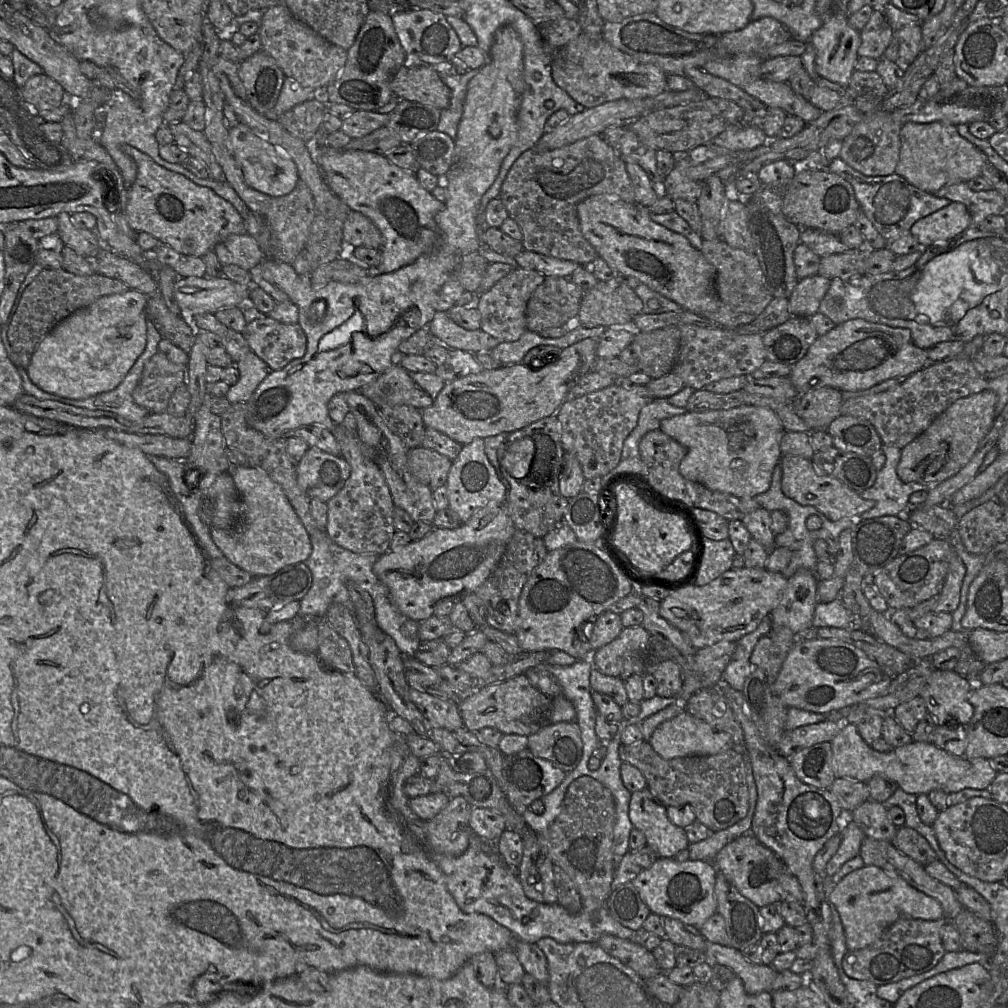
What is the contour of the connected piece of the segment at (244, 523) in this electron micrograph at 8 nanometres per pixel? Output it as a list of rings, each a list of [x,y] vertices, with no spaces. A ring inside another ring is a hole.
[[[232,466],[228,472],[233,478],[241,501],[239,523],[231,529],[210,528],[215,545],[233,564],[250,573],[254,578],[272,575],[282,568],[304,562],[312,553],[310,535],[279,484],[264,471],[251,466]]]

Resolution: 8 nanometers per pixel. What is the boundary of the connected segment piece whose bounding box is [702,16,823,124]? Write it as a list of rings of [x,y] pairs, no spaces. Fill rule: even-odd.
[[[762,17],[757,20],[751,20],[740,30],[720,34],[717,38],[727,48],[727,55],[730,57],[707,62],[702,68],[706,73],[725,79],[738,86],[761,101],[767,108],[780,108],[787,115],[802,118],[806,124],[816,120],[823,113],[809,100],[795,93],[787,82],[773,82],[762,75],[761,67],[763,62],[766,59],[771,59],[767,58],[767,51],[774,45],[792,39],[791,32],[784,24],[772,17]]]

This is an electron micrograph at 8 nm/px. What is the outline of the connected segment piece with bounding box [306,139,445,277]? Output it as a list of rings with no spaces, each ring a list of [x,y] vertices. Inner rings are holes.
[[[314,139],[306,143],[306,146],[320,167],[330,190],[352,211],[368,217],[383,236],[381,261],[377,267],[370,267],[370,277],[396,271],[413,263],[421,255],[443,249],[444,238],[435,218],[445,208],[445,204],[420,185],[415,173],[370,151],[318,146]]]

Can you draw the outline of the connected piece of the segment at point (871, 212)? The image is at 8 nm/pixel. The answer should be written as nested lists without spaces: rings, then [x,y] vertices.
[[[841,157],[831,160],[828,170],[838,174],[853,186],[860,211],[887,241],[887,246],[900,237],[910,234],[915,222],[951,203],[947,198],[940,198],[917,188],[896,172],[886,176],[866,176],[849,166]]]

